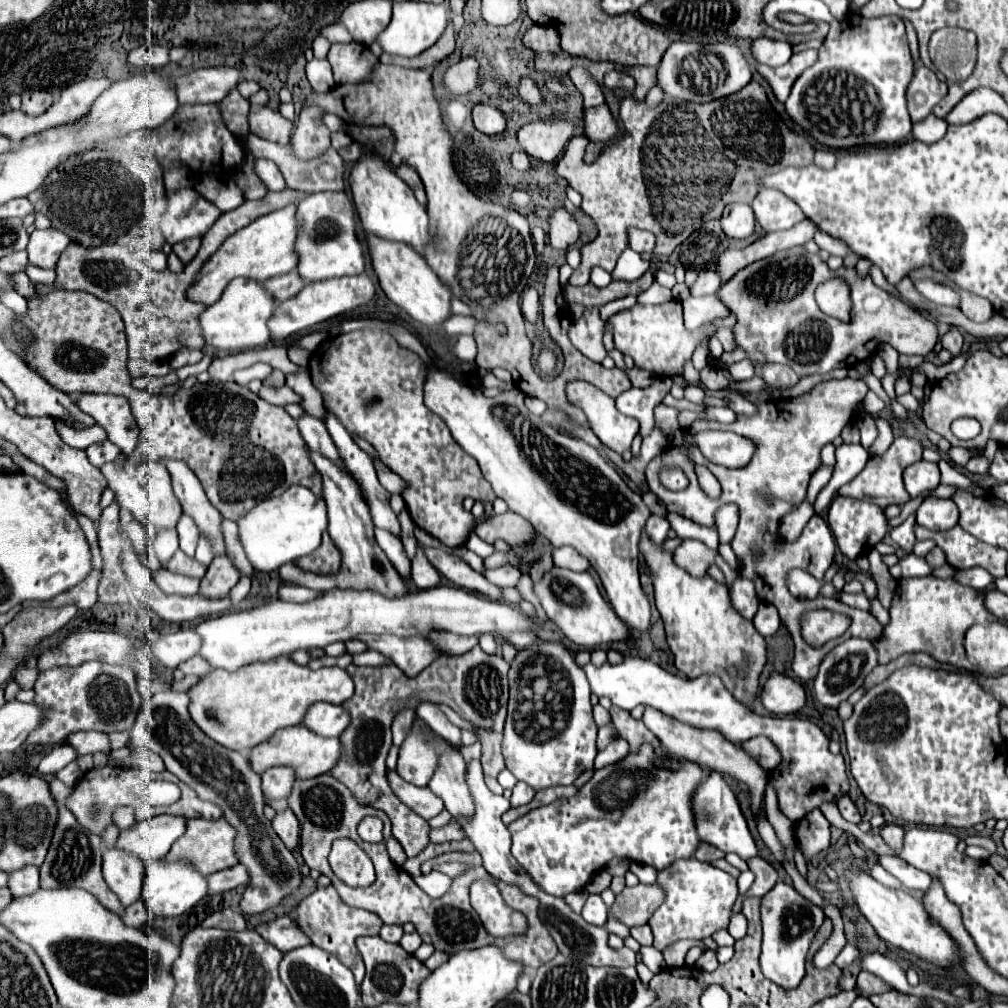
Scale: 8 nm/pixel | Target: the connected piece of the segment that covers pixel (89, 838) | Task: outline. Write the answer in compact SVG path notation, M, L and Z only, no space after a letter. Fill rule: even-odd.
M58 806L58 810L60 810L58 814L60 818L54 830L54 838L52 838L48 856L44 864L40 866L40 886L42 888L68 888L68 886L82 888L90 892L92 896L96 896L96 900L108 910L122 914L124 912L122 902L118 900L118 896L114 896L114 892L110 892L110 888L106 888L106 882L102 878L102 846L98 836L82 828L64 806Z

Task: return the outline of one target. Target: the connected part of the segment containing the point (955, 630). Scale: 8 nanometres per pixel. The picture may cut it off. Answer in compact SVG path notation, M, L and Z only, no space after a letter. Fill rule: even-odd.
M936 576L898 580L890 604L890 622L884 626L882 636L874 642L878 664L888 664L902 654L926 652L940 664L950 664L970 672L970 662L964 654L964 634L970 626L986 620L992 618L982 606L982 592L970 586Z

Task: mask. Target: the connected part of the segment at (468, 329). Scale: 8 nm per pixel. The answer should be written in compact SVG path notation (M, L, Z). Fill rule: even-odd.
M454 314L454 320L446 320L444 322L444 330L446 334L468 334L468 336L474 336L474 326L478 324L478 320L474 318L468 318L468 316L456 316Z

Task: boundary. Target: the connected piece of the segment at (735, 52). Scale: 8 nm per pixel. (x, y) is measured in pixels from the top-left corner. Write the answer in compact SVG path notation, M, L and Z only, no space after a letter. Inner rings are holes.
M718 42L712 44L713 54L720 54L726 70L728 70L728 78L724 82L724 86L718 90L718 94L710 94L710 96L728 96L738 92L740 88L744 88L750 80L752 80L752 66L748 60L748 54L744 54L744 50L734 44L734 42Z

